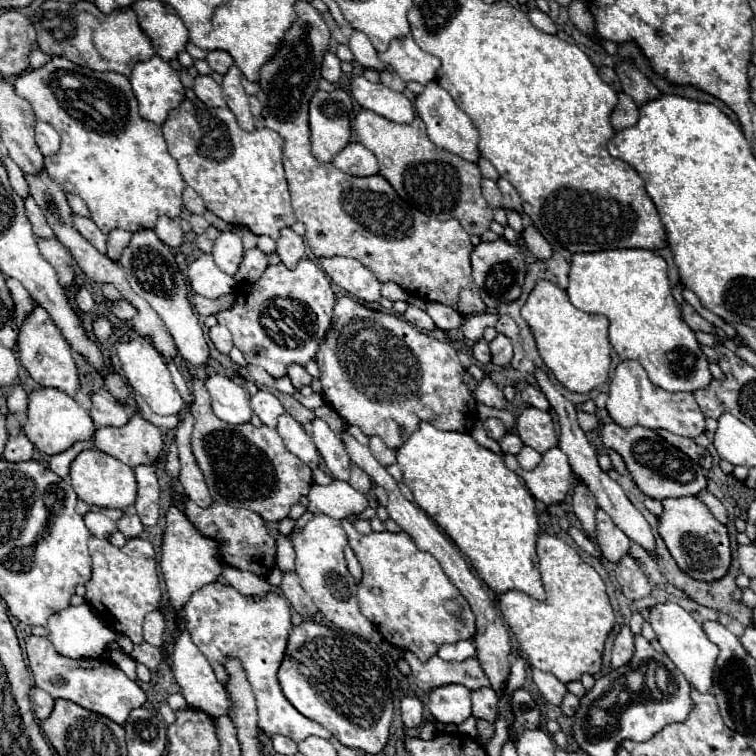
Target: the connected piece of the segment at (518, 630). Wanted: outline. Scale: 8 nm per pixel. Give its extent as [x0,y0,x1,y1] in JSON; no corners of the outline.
[499,536,615,684]

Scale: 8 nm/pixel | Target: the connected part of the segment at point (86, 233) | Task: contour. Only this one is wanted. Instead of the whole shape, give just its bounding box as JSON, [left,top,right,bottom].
[73,214,107,254]

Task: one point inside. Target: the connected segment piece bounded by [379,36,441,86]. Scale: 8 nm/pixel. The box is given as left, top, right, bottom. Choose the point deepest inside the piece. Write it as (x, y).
(406, 58)

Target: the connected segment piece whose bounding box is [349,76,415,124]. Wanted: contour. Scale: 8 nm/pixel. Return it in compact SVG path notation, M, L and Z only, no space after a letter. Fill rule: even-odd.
M363 76L351 78L349 92L361 108L371 110L391 122L411 124L415 118L413 104L401 92L393 92L383 84L373 84Z

